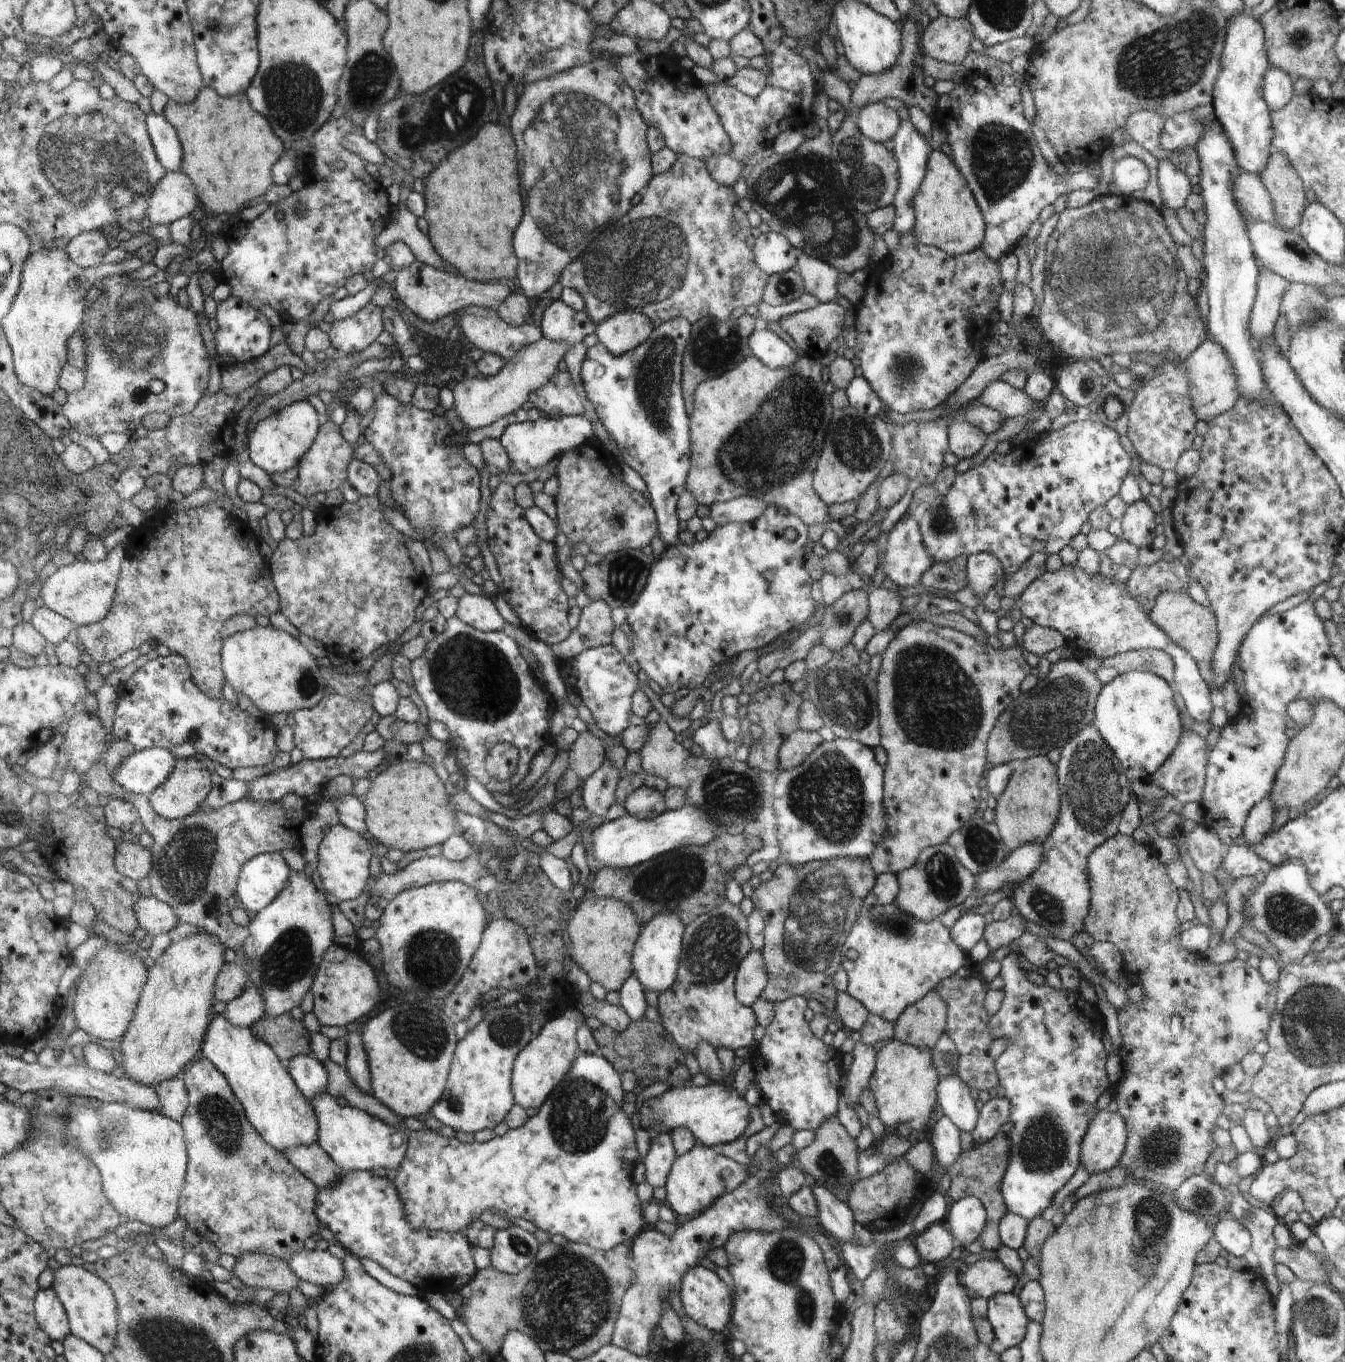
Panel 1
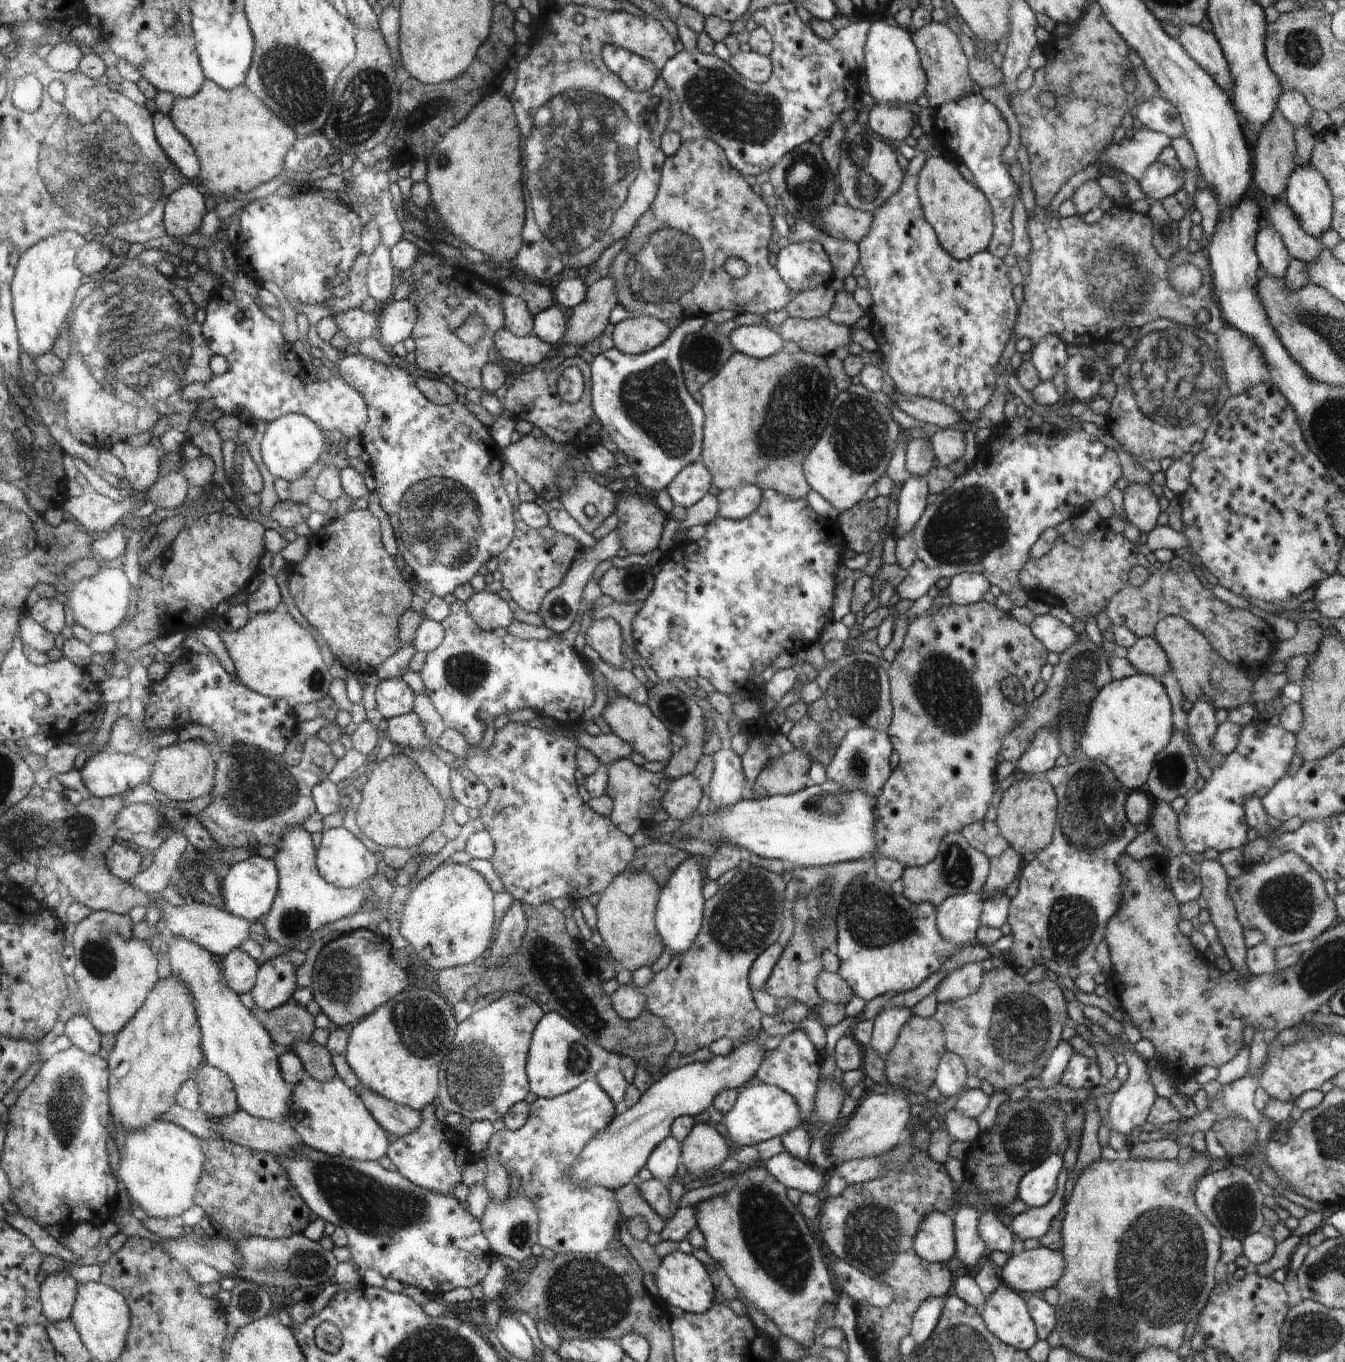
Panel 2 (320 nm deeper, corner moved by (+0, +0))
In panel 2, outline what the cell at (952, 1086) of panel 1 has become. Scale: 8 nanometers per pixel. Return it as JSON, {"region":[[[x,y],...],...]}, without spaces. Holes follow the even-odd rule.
{"region":[[[948,1051],[940,1061],[936,1073],[936,1088],[947,1098],[958,1094],[968,1077],[964,1061],[960,1056]]]}

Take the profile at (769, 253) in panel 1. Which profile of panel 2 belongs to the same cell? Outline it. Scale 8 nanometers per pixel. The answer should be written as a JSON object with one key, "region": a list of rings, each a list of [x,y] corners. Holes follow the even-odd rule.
{"region":[[[802,241],[781,249],[776,270],[794,294],[820,285],[830,286],[833,280],[830,257],[816,241]]]}

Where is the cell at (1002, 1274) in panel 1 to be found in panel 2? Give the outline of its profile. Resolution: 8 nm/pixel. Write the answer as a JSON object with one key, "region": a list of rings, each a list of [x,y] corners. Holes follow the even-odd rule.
{"region":[[[1048,1247],[1011,1254],[1000,1268],[1003,1284],[1020,1292],[1038,1292],[1058,1286],[1066,1273],[1066,1259],[1060,1251]]]}

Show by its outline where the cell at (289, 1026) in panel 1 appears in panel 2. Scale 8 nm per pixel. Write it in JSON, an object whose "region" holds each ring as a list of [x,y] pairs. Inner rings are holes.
{"region":[[[294,997],[282,1006],[268,1010],[254,1006],[252,1015],[260,1022],[268,1034],[278,1044],[289,1049],[298,1041],[312,1040],[314,1017]]]}

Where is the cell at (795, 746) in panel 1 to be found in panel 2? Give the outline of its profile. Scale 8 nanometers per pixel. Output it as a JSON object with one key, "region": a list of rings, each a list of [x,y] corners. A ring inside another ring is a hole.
{"region":[[[798,749],[784,753],[773,761],[768,760],[756,777],[753,798],[763,799],[800,792],[811,783],[808,775],[810,766],[812,766],[812,760],[804,751]]]}

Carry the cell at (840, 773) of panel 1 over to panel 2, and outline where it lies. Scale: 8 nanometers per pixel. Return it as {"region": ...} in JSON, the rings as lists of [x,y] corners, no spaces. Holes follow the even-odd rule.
{"region":[[[864,725],[850,729],[835,750],[835,757],[825,767],[827,779],[839,783],[844,790],[861,790],[877,796],[893,773],[890,768],[890,754],[893,752],[894,744],[886,731]]]}

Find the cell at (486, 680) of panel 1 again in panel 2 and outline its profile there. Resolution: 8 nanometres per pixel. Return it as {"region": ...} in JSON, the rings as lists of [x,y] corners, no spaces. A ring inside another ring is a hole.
{"region":[[[456,599],[449,607],[450,614],[441,622],[444,638],[433,651],[427,653],[420,672],[425,692],[447,728],[462,733],[469,745],[478,745],[486,730],[484,720],[488,716],[496,718],[523,708],[540,710],[544,716],[555,718],[562,726],[576,727],[582,723],[584,711],[594,702],[595,689],[588,672],[591,670],[588,660],[573,645],[580,630],[580,615],[566,632],[554,633],[545,640],[521,639],[510,634],[500,637],[492,631],[485,631],[471,617],[467,603],[461,600]]]}

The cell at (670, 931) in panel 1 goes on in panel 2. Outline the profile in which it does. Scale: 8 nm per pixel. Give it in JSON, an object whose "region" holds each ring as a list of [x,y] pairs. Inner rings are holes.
{"region":[[[698,854],[688,857],[687,861],[684,861],[675,870],[667,885],[663,886],[663,892],[660,893],[656,926],[664,944],[670,948],[672,955],[683,953],[686,949],[690,949],[702,928],[706,901],[702,897],[705,880],[703,878],[704,866],[701,866],[701,858],[706,861],[706,858]]]}

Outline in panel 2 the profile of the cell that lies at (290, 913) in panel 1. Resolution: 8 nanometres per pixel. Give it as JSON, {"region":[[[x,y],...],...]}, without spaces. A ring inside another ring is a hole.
{"region":[[[293,827],[287,835],[288,838],[278,844],[273,860],[279,871],[279,892],[271,906],[271,913],[263,923],[271,944],[284,946],[286,951],[294,949],[300,940],[304,940],[320,926],[344,918],[361,906],[366,906],[367,900],[374,894],[372,888],[359,891],[355,888],[335,887],[328,881],[324,882],[325,878],[320,878],[319,870],[314,868],[312,858],[316,858],[317,854],[312,846],[310,833],[302,827]]]}

